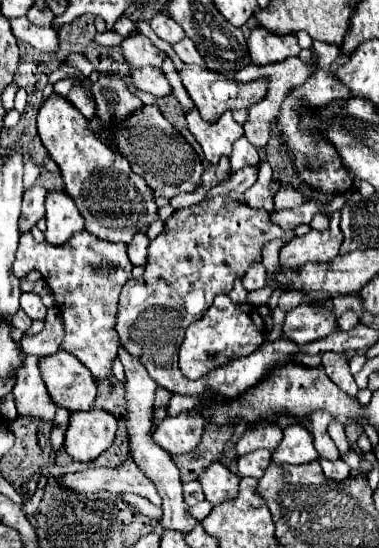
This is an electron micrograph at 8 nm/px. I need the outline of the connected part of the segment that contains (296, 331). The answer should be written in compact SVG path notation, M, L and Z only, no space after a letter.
M300 304L290 312L286 312L282 326L282 334L300 346L320 340L336 330L338 330L336 314L328 312L322 306L310 306L310 304Z

